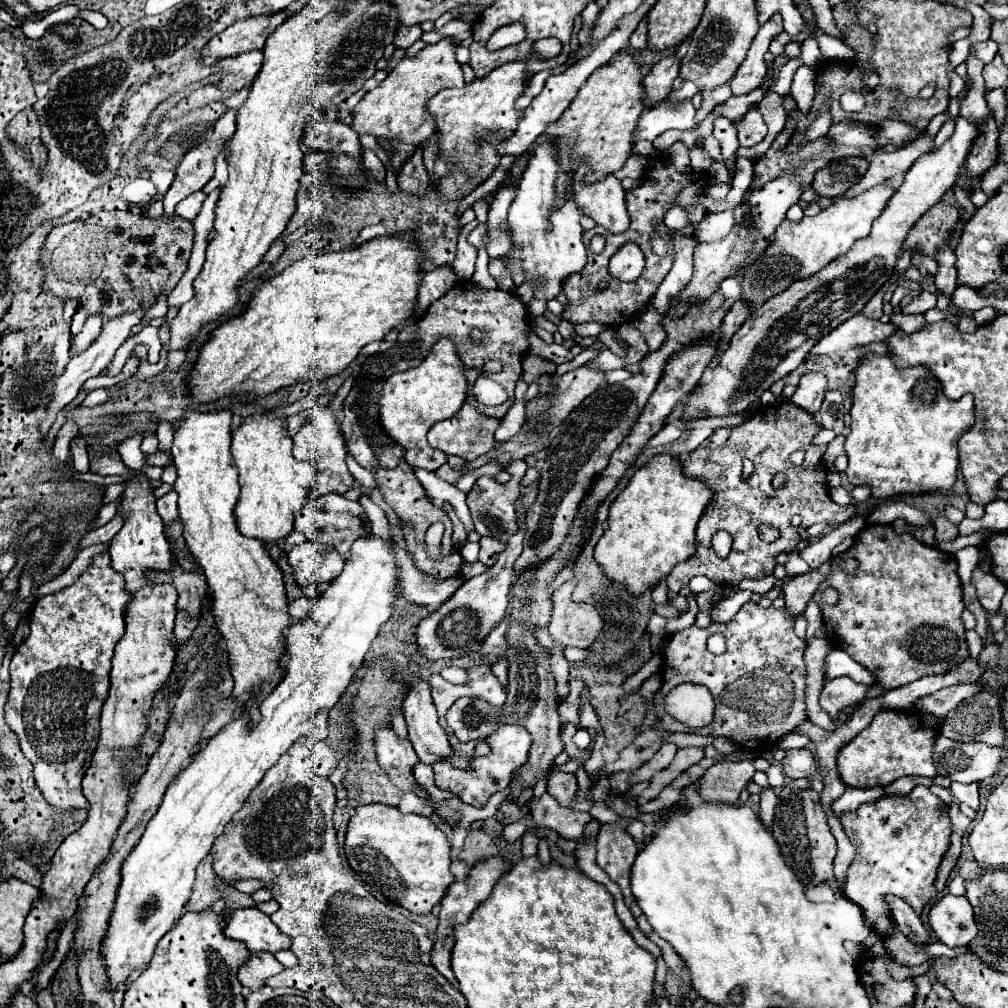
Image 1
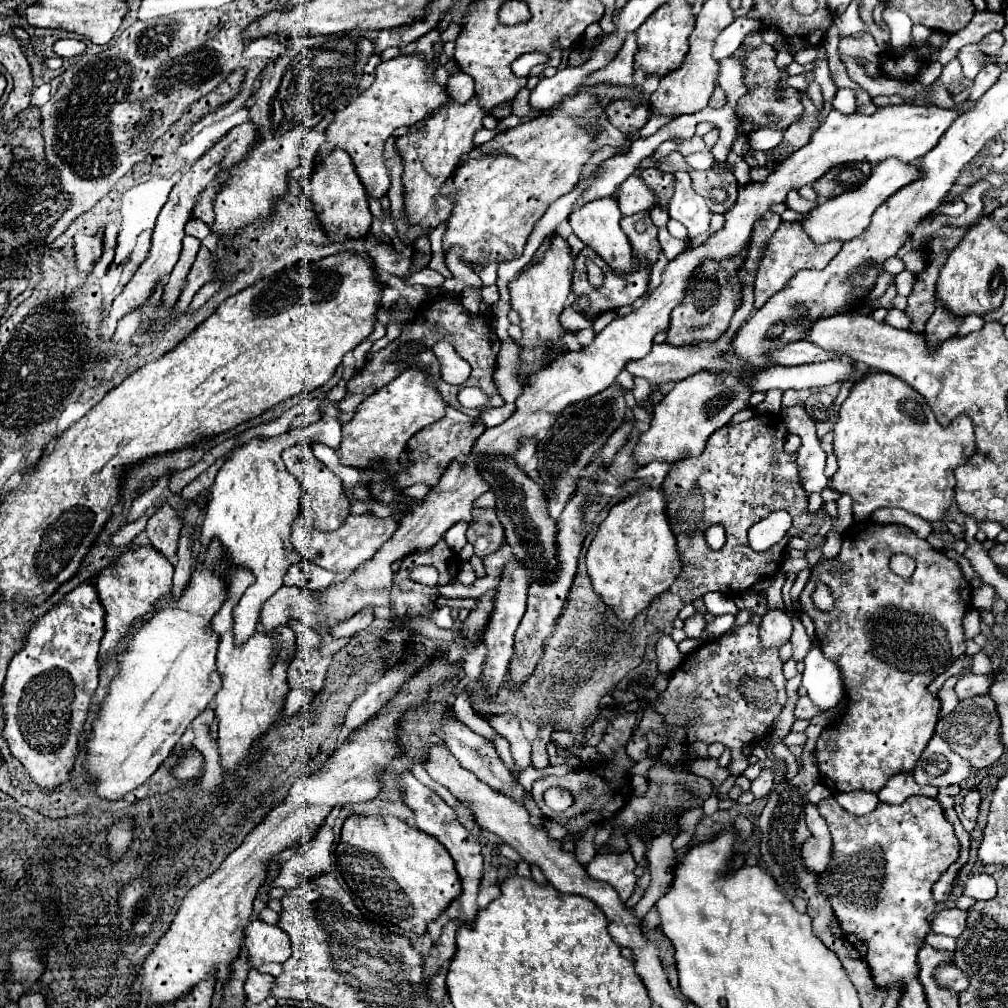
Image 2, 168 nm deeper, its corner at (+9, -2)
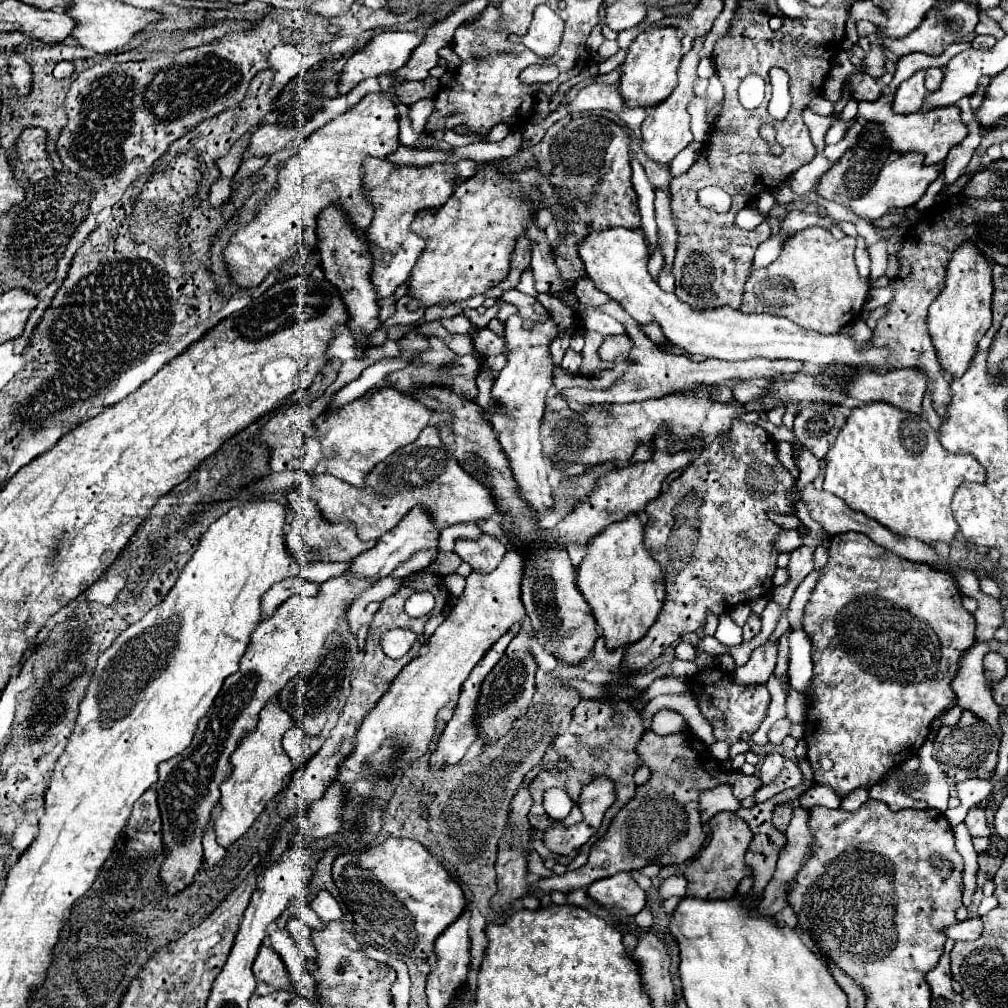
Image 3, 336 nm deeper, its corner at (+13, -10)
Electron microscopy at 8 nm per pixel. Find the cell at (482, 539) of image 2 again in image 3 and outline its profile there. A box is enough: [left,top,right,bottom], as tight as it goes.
[456,534,506,572]

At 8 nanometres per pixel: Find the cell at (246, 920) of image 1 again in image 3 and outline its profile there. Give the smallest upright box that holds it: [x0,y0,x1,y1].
[254,944,290,990]

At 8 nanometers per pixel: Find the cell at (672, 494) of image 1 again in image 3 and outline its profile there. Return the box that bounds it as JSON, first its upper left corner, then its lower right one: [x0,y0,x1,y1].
[576,514,666,650]

